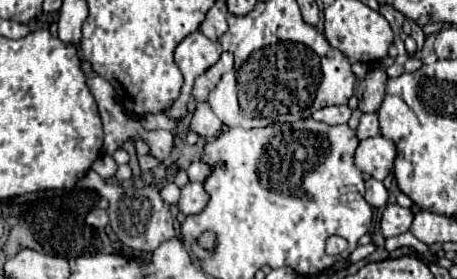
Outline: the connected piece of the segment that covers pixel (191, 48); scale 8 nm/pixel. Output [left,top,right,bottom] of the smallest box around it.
[170,30,220,120]

